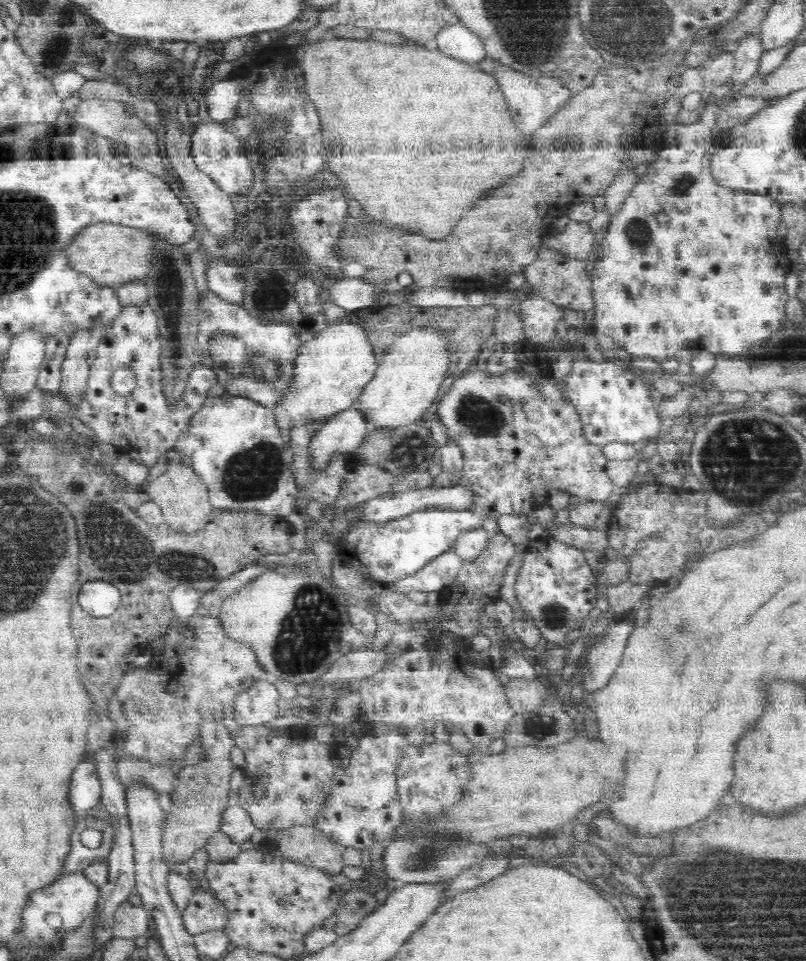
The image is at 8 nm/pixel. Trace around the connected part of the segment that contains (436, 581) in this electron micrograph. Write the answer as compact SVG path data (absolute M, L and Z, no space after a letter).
M450 546L446 552L438 554L423 569L411 577L403 578L392 585L384 585L391 592L406 596L414 591L440 591L442 588L449 586L450 582L456 578L463 558Z

